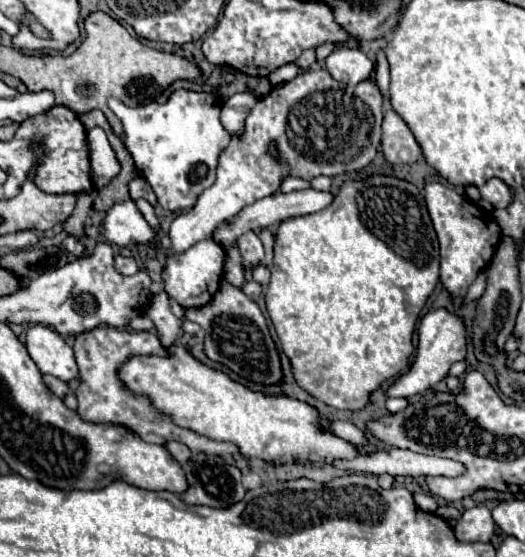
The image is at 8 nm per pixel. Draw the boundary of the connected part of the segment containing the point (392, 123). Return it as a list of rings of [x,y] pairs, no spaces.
[[[393,108],[385,110],[381,144],[383,154],[391,164],[413,164],[423,156],[413,132]]]

